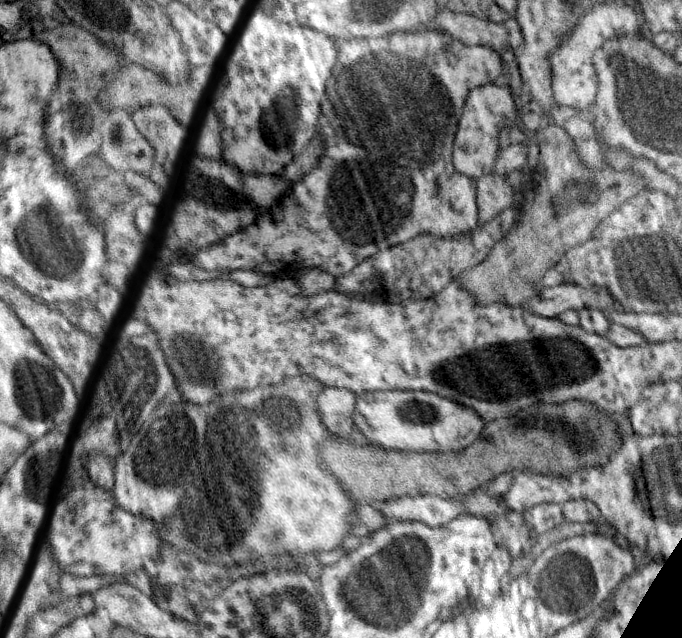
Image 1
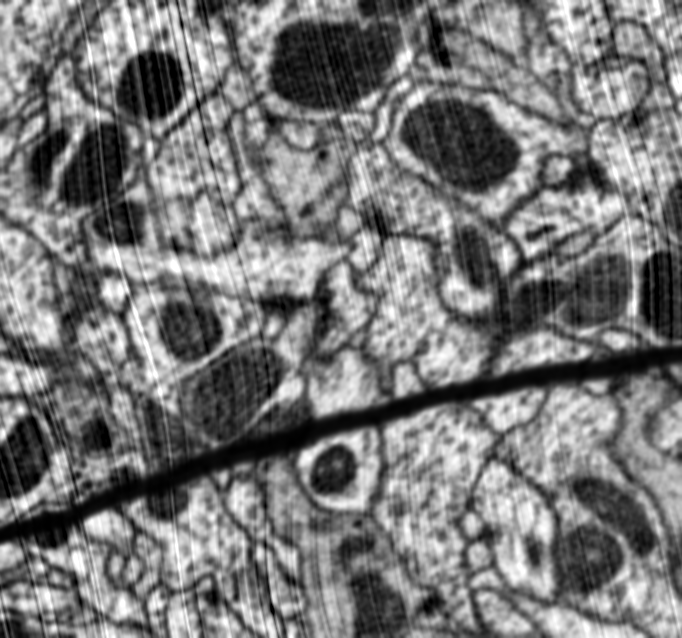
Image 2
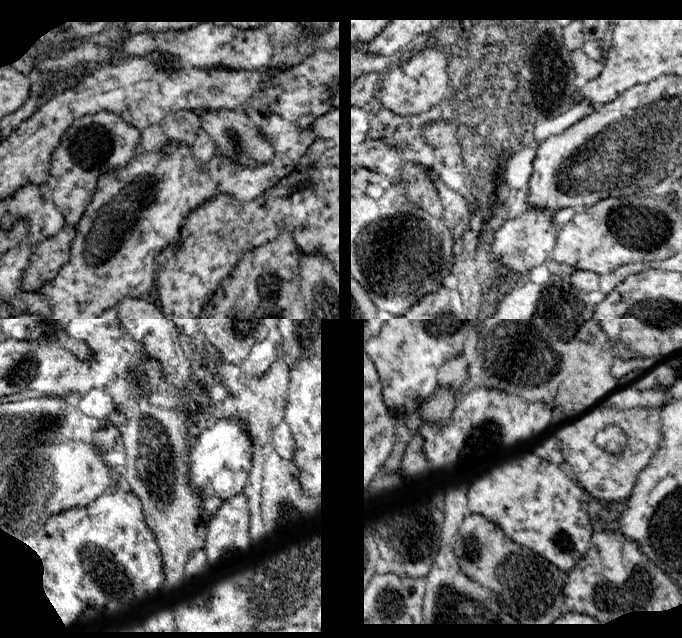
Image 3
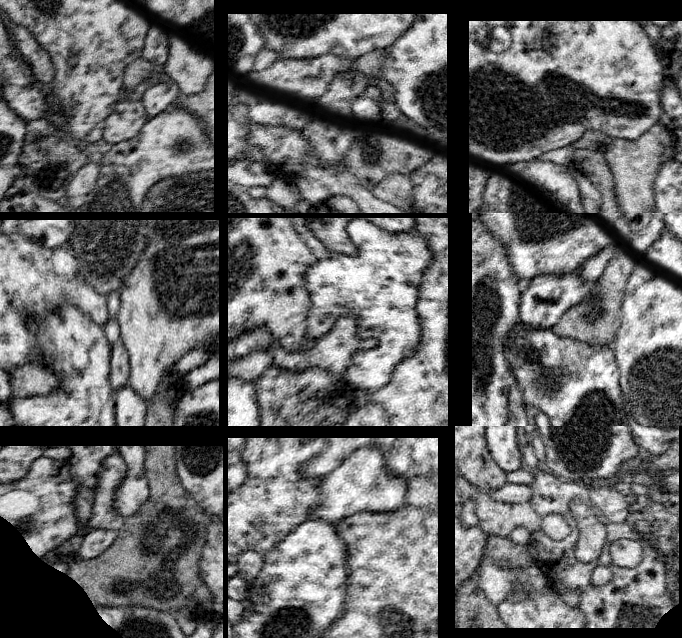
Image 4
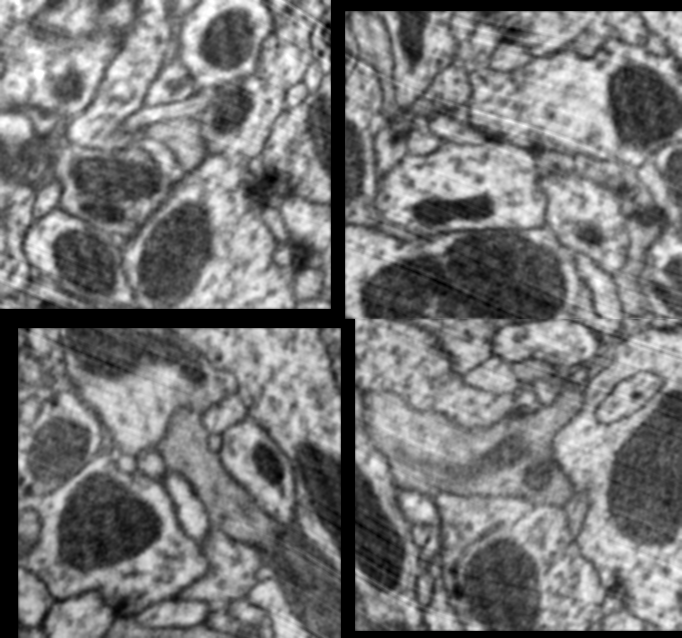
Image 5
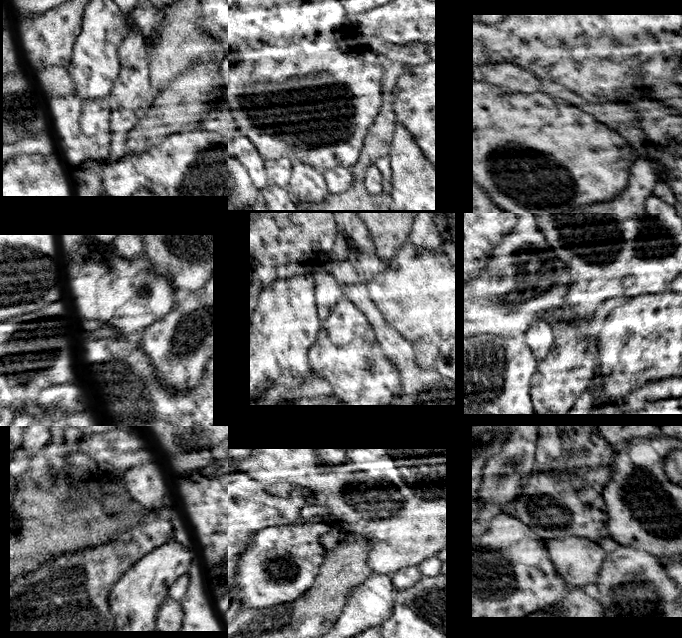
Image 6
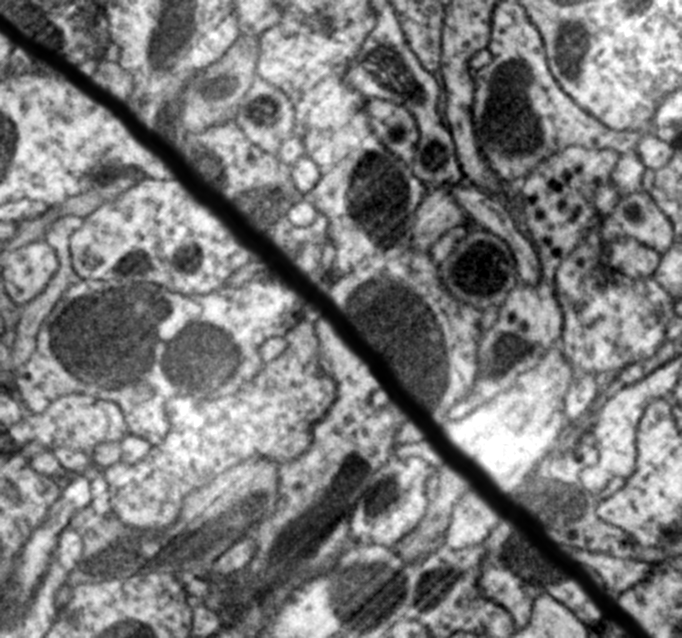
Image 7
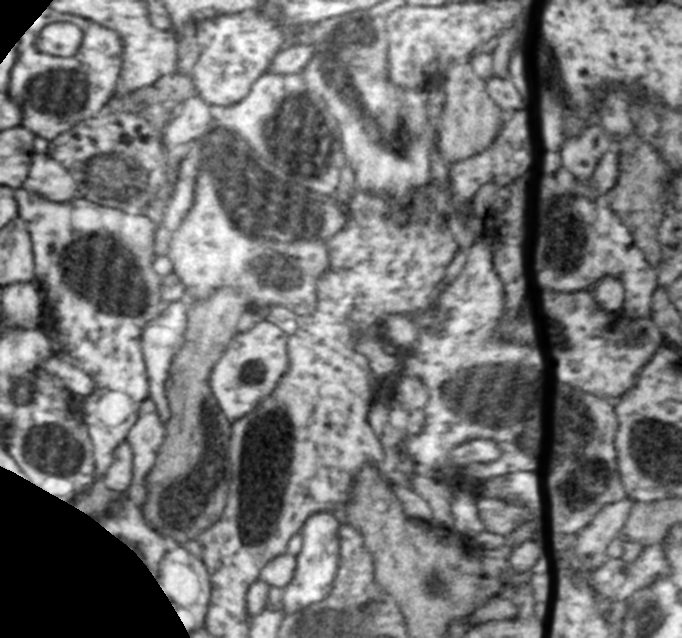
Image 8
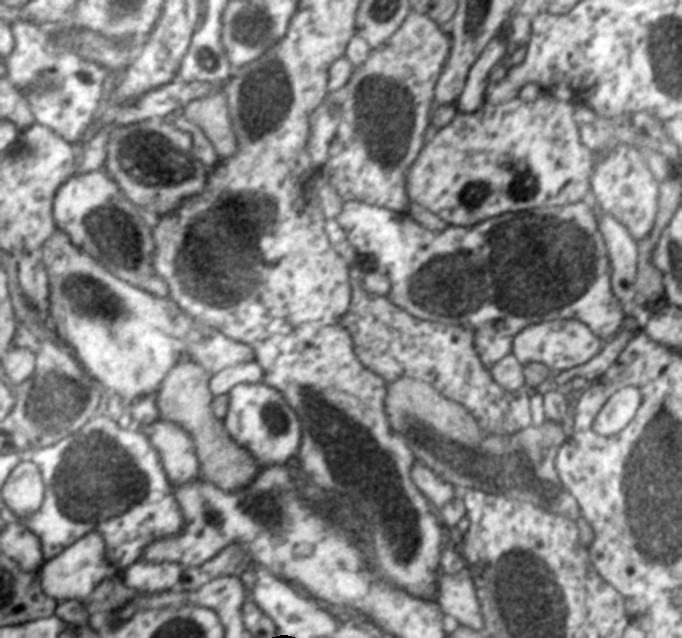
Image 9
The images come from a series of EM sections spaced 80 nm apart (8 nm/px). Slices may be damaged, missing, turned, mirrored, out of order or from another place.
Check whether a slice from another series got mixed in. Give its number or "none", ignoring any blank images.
3

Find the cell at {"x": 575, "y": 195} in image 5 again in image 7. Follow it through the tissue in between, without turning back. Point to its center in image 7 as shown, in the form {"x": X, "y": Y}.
{"x": 25, "y": 272}

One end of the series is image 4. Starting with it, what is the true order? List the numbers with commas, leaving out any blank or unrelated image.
4, 2, 6, 8, 1, 5, 9, 7

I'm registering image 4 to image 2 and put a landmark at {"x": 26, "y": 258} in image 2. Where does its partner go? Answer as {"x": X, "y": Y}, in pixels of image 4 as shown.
{"x": 131, "y": 27}

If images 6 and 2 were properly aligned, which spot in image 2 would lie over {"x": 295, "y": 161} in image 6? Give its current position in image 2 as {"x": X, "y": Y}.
{"x": 338, "y": 113}

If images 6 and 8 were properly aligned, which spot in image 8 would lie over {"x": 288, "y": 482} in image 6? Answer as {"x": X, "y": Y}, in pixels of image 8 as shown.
{"x": 331, "y": 331}

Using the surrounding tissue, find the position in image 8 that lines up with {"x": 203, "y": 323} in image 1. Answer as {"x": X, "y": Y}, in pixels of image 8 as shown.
{"x": 409, "y": 233}

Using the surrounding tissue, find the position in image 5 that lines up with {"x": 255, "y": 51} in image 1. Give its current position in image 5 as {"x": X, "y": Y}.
{"x": 483, "y": 170}

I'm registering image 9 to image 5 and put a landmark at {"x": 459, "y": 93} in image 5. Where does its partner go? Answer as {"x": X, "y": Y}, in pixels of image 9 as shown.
{"x": 522, "y": 38}

